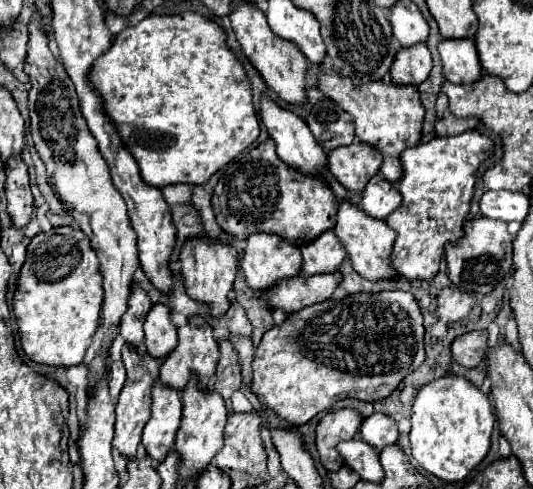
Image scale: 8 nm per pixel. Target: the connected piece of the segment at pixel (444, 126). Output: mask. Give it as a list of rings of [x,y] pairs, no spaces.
[[[439,94],[437,98],[437,122],[435,122],[435,138],[447,138],[457,136],[467,130],[475,130],[479,120],[473,118],[453,118],[447,108],[447,96]]]

